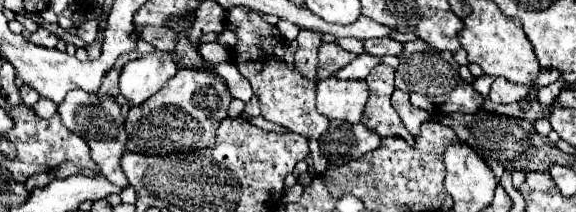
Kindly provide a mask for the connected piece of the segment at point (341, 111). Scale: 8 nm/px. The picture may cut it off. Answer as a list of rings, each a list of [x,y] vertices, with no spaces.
[[[322,79],[318,81],[316,109],[328,119],[342,119],[358,123],[368,99],[368,85],[364,79]]]

